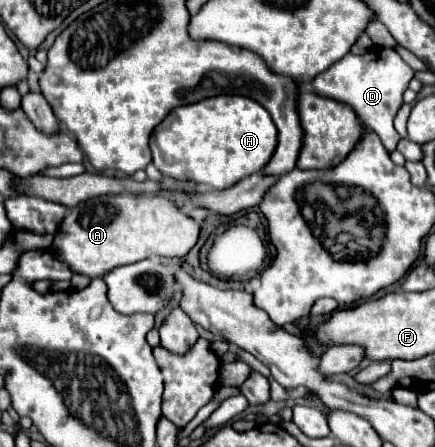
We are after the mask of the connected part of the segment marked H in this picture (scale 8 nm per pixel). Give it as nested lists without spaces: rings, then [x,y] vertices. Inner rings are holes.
[[[218,95],[174,109],[154,129],[150,149],[154,165],[164,177],[178,177],[178,181],[198,181],[200,185],[224,189],[262,171],[274,155],[276,143],[276,125],[260,103],[242,95]]]

